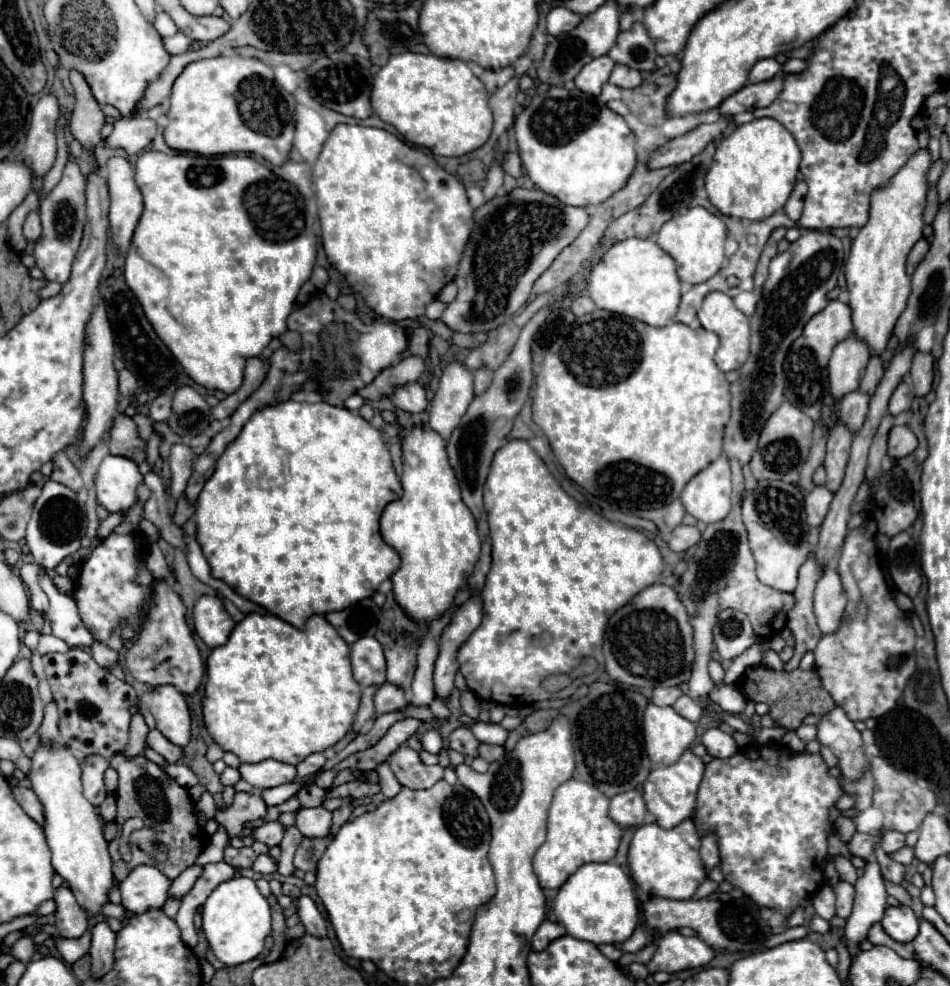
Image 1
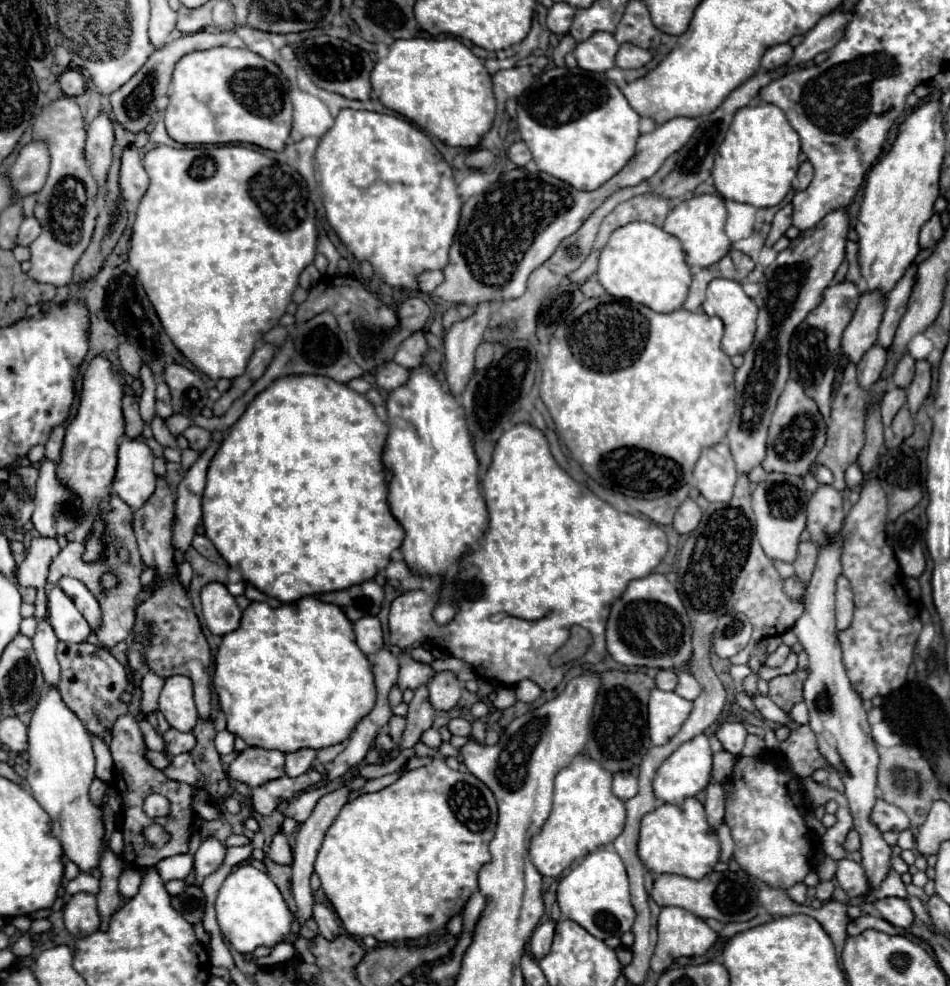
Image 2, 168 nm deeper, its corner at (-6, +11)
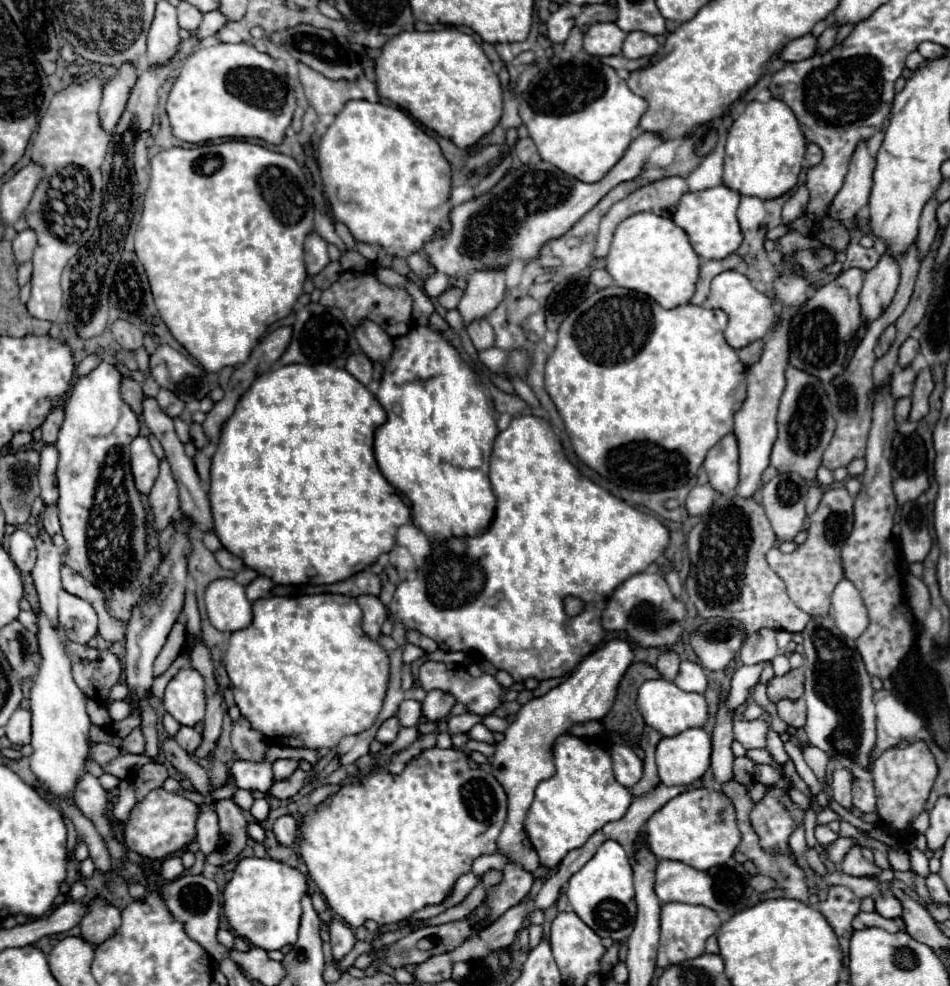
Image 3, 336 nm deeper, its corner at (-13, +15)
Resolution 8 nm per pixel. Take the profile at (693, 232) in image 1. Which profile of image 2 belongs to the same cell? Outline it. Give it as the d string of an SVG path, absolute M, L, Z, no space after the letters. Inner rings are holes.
M701 194L701 196L693 196L689 200L683 200L681 204L677 204L669 212L669 216L663 224L663 230L679 238L679 242L687 254L689 266L707 268L707 266L719 262L731 248L731 242L725 234L725 220L727 220L725 200L715 194Z

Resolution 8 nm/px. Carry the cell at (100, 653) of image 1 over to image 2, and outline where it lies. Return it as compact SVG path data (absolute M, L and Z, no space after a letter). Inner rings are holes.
M65 576L59 580L59 588L73 600L73 604L83 614L83 618L91 624L91 628L97 628L101 622L101 610L99 610L99 602L87 590L87 586L75 578Z

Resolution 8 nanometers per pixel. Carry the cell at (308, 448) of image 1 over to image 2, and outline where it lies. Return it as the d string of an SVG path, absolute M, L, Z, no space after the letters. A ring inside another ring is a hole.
M315 374L275 380L253 398L209 464L202 498L205 536L231 568L243 572L243 580L281 602L371 580L389 564L391 552L405 536L387 504L381 464L385 438L387 424L379 420L373 404L347 384Z

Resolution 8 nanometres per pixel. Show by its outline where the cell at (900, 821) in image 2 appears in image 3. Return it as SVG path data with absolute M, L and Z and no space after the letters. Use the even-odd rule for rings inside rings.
M854 780L852 782L852 796L854 796L854 806L862 812L876 812L878 804L878 794L874 792L874 784L870 780Z

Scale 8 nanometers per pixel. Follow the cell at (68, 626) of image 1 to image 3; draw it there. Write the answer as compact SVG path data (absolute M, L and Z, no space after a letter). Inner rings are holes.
M60 590L60 628L64 630L66 638L72 642L86 644L92 636L98 632L98 616L86 600L68 594L66 590Z

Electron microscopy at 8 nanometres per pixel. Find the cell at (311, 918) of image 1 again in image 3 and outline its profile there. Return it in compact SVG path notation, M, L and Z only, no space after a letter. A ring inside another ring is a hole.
M332 920L328 928L330 928L330 946L332 946L334 962L338 962L340 958L344 958L354 948L356 938L354 938L350 926L346 926L340 920Z

